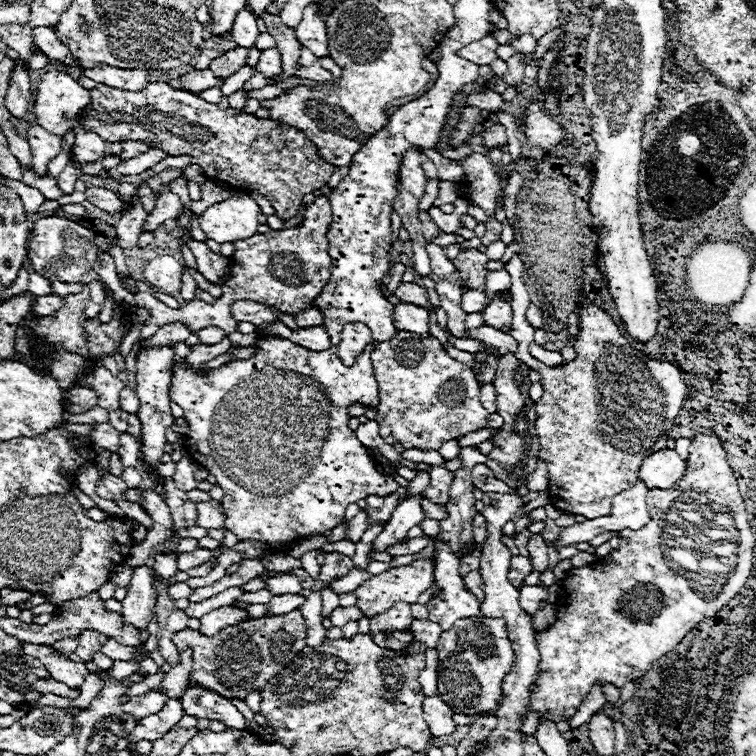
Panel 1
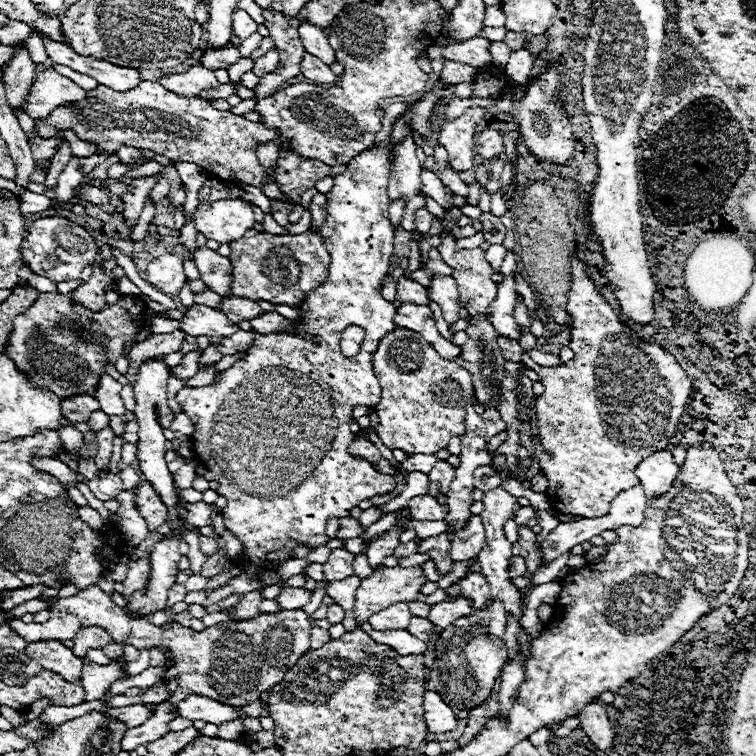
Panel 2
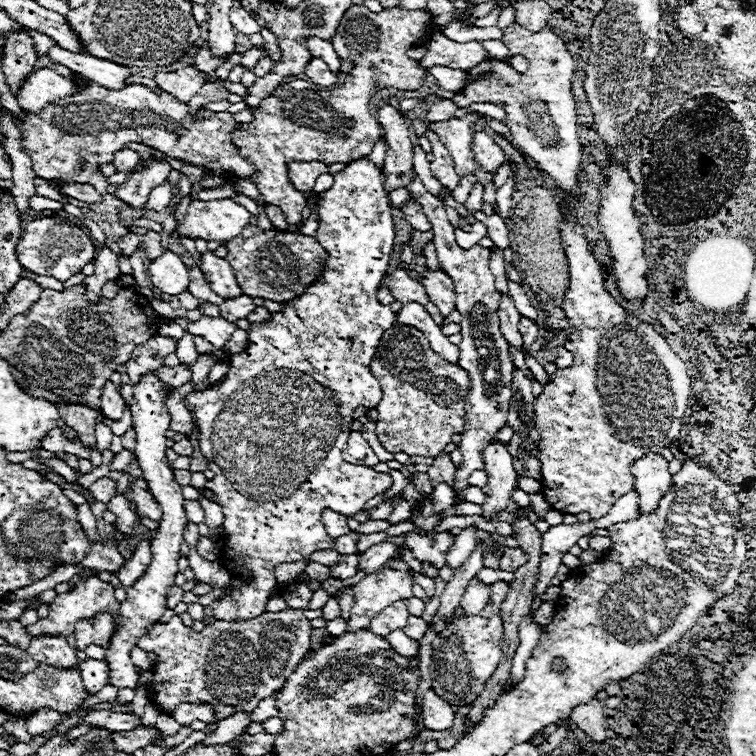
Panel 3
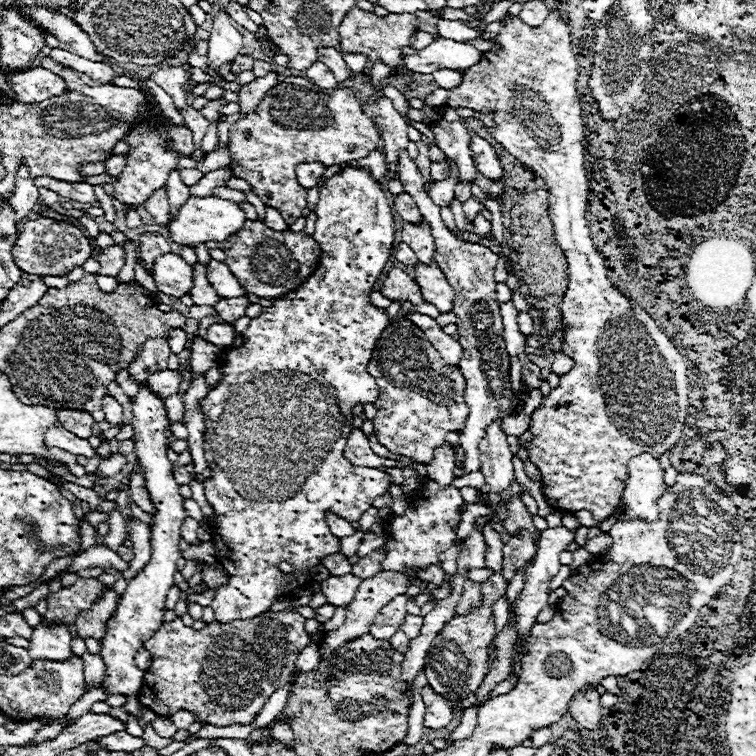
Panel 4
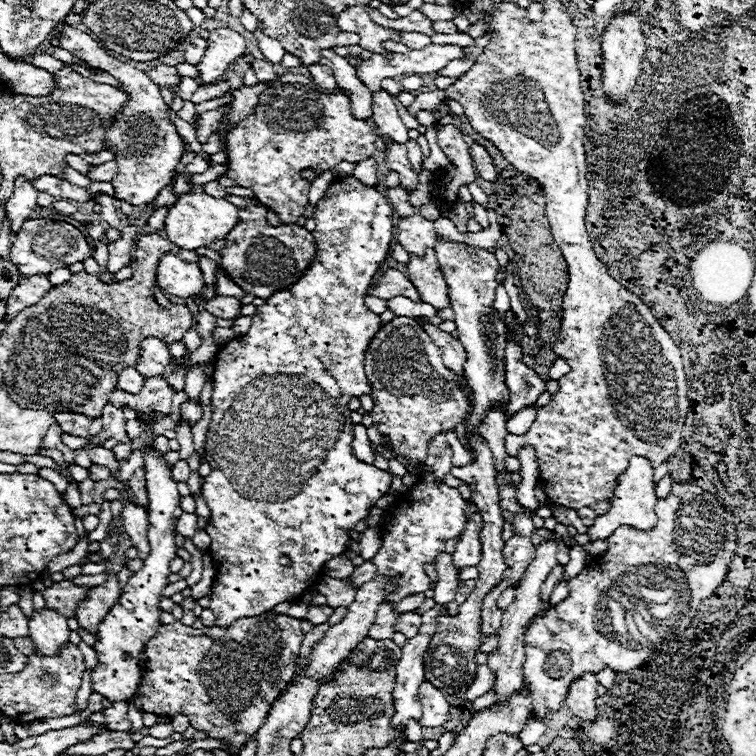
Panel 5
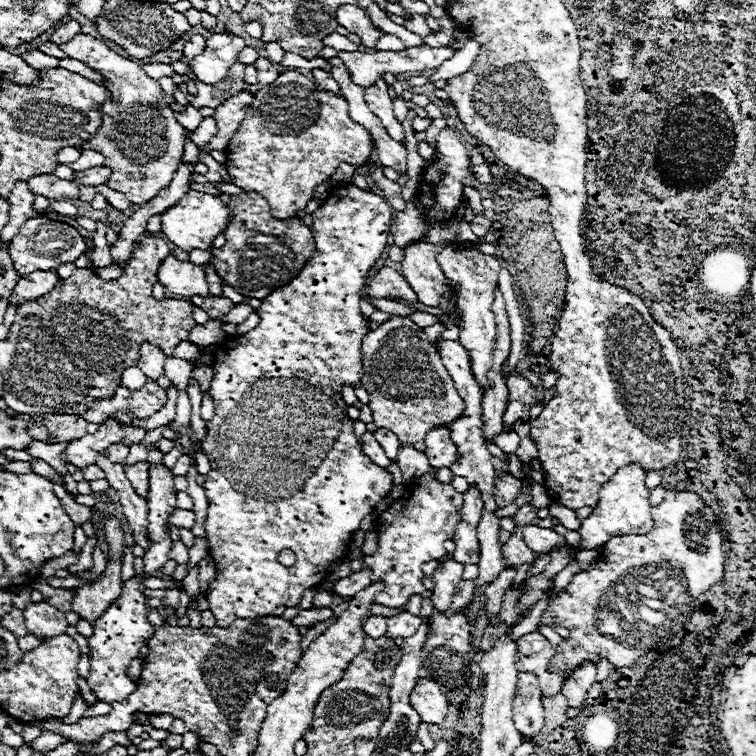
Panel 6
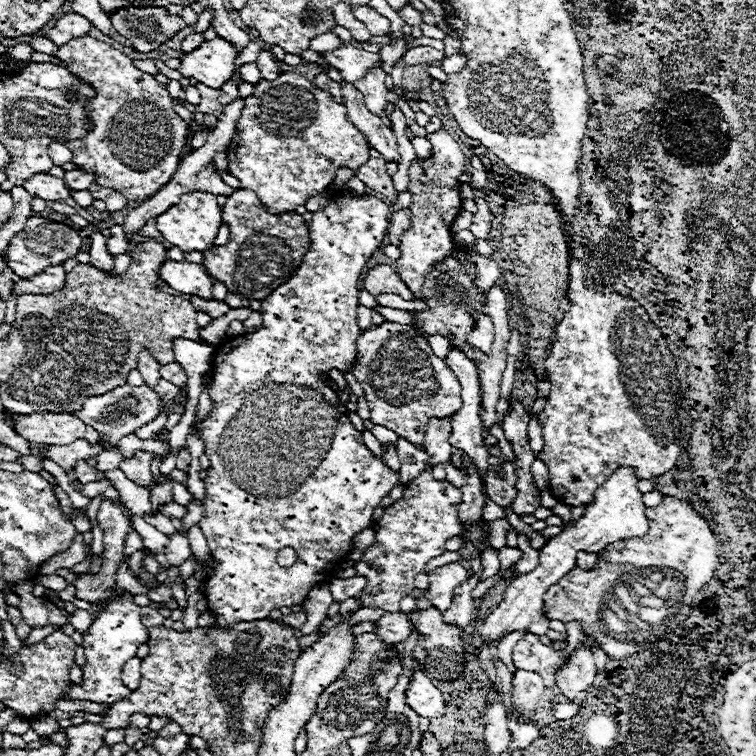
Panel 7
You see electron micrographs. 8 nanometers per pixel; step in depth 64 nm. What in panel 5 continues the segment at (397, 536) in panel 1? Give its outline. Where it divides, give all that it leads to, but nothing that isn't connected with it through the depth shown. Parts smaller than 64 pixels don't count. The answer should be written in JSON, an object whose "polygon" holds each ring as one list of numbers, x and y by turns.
{"polygon":[[364,562,362,566,354,568,354,572,352,572,352,576,350,576,348,580,350,580,350,582,352,582,352,586,358,590,362,584,366,584,366,582,374,580,374,576,376,576,376,568,374,568,374,564]]}

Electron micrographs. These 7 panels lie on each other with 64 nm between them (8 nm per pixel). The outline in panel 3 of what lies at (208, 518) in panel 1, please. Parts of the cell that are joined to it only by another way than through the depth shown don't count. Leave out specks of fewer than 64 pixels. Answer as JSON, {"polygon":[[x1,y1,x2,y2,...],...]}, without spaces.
{"polygon":[[186,500,184,508,186,508,186,516,188,516,190,522,202,524,202,520,204,520,204,510,202,510,202,506,200,506,196,500]]}

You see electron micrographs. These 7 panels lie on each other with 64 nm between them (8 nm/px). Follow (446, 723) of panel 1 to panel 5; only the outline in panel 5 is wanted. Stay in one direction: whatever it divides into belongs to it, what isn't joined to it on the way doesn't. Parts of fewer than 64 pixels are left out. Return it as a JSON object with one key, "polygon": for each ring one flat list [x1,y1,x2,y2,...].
{"polygon":[[422,682,418,690,418,702,422,706,420,726,442,726,450,716,450,704,442,696,442,692,430,682]]}

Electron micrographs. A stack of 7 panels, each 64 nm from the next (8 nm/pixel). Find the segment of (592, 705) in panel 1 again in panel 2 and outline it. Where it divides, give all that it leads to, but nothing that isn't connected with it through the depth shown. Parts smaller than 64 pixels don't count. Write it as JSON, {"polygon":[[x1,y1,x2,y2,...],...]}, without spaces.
{"polygon":[[572,716,572,718,566,718,566,720,562,720,560,722,560,728,556,730,556,738,564,738,564,736,568,736,568,732,570,730,574,730,574,728,578,728,580,724,578,724,578,718,576,716]]}

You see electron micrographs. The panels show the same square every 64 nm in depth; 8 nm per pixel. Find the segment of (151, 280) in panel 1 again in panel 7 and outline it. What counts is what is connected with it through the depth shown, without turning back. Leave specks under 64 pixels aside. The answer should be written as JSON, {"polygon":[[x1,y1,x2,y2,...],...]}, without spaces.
{"polygon":[[168,260,160,268,160,278,174,290,190,296,198,296,204,300,214,300,212,296,212,278,206,276,202,264,190,262,174,262]]}

